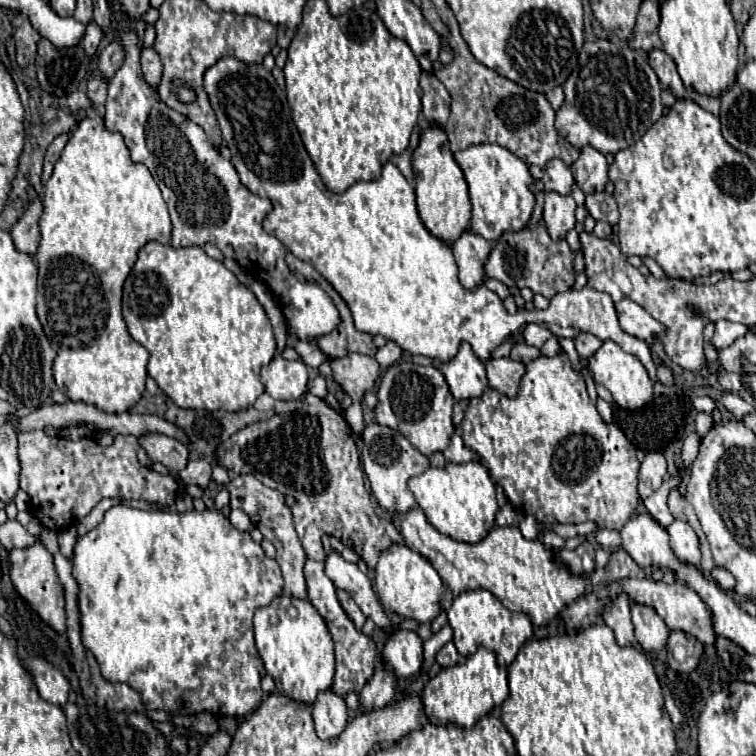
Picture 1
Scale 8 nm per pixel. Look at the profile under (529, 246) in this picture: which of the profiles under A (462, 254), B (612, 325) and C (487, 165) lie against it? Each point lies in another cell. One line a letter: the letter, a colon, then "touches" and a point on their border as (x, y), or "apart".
A: touches (485, 259)
B: touches (561, 291)
C: touches (507, 231)

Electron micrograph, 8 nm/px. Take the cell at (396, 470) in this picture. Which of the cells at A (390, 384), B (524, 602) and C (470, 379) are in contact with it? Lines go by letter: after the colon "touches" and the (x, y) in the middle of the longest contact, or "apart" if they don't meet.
A: touches (401, 434)
B: touches (402, 511)
C: apart

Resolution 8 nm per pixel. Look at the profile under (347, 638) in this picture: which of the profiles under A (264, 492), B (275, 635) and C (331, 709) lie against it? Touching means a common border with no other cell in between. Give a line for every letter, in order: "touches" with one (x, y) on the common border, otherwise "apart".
A: touches (304, 578)
B: touches (330, 637)
C: touches (337, 694)

